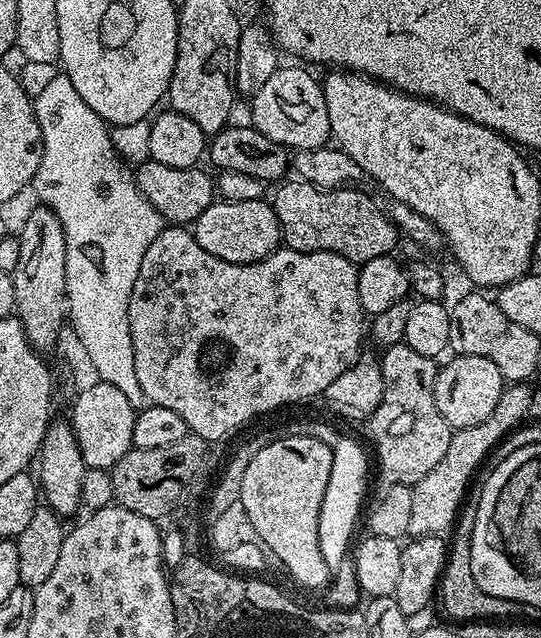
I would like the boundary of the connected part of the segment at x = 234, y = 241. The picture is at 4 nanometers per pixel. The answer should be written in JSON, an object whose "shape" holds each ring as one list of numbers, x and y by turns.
{"shape":[[265,198,251,202,227,202,218,199,193,221,191,231,199,246,207,250,207,254,215,254,215,258,223,258,223,262,232,264,259,262,277,251,282,243,279,218,272,203]]}

